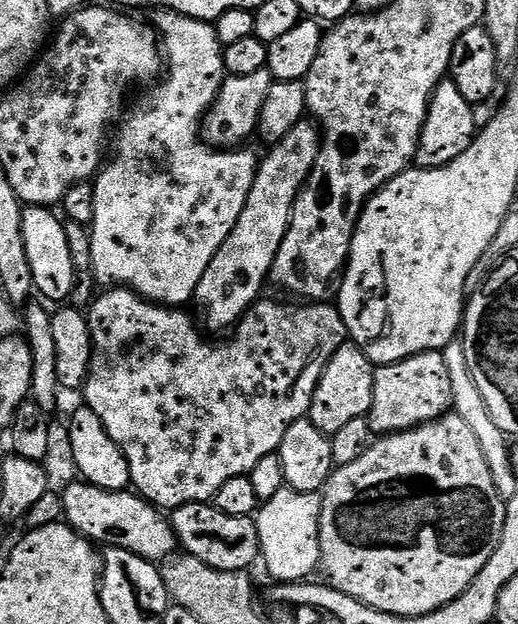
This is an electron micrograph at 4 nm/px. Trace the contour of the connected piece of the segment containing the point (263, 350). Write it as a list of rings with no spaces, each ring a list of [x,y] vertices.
[[[115,287],[113,289],[106,289],[101,292],[91,302],[88,308],[88,318],[90,320],[90,332],[92,333],[92,341],[95,345],[95,350],[92,353],[92,361],[90,362],[90,376],[86,378],[86,385],[84,388],[84,394],[86,394],[86,399],[84,399],[85,406],[92,409],[92,413],[96,413],[96,417],[100,417],[100,421],[104,421],[104,429],[108,429],[108,437],[112,437],[112,441],[116,441],[116,445],[124,453],[124,457],[128,461],[130,466],[130,481],[133,490],[137,494],[141,495],[143,499],[148,503],[154,504],[155,507],[159,509],[173,509],[175,507],[183,507],[189,503],[208,503],[214,498],[214,494],[220,489],[220,485],[224,485],[224,481],[232,481],[232,477],[240,477],[241,475],[249,475],[252,469],[256,469],[256,465],[260,462],[260,457],[268,457],[269,455],[275,454],[277,452],[278,446],[284,441],[284,433],[288,433],[288,429],[292,429],[292,425],[296,421],[307,418],[310,414],[310,406],[312,405],[312,393],[316,393],[316,385],[320,381],[320,377],[324,373],[324,369],[328,365],[328,361],[332,361],[332,357],[336,353],[336,349],[340,349],[343,343],[347,342],[348,336],[346,334],[346,326],[344,321],[340,317],[337,306],[331,305],[326,301],[310,301],[305,305],[298,305],[302,307],[293,307],[290,303],[277,303],[274,299],[266,299],[267,297],[259,298],[258,302],[242,316],[239,321],[238,326],[233,328],[231,337],[227,343],[209,343],[205,339],[207,336],[203,334],[200,330],[198,332],[198,327],[194,324],[194,319],[190,315],[185,315],[187,312],[182,309],[175,309],[172,307],[163,307],[159,304],[152,303],[148,299],[143,299],[142,296],[136,294],[135,291],[129,290],[124,287]]]

